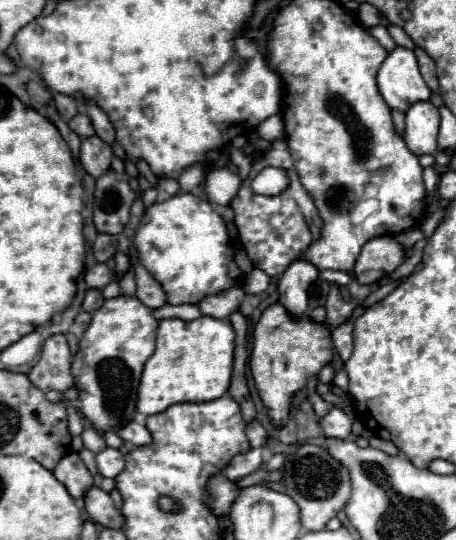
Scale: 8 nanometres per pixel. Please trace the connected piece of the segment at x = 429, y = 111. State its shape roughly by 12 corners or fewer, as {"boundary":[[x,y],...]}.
{"boundary":[[416,101],[404,141],[414,155],[436,155],[438,109]]}

